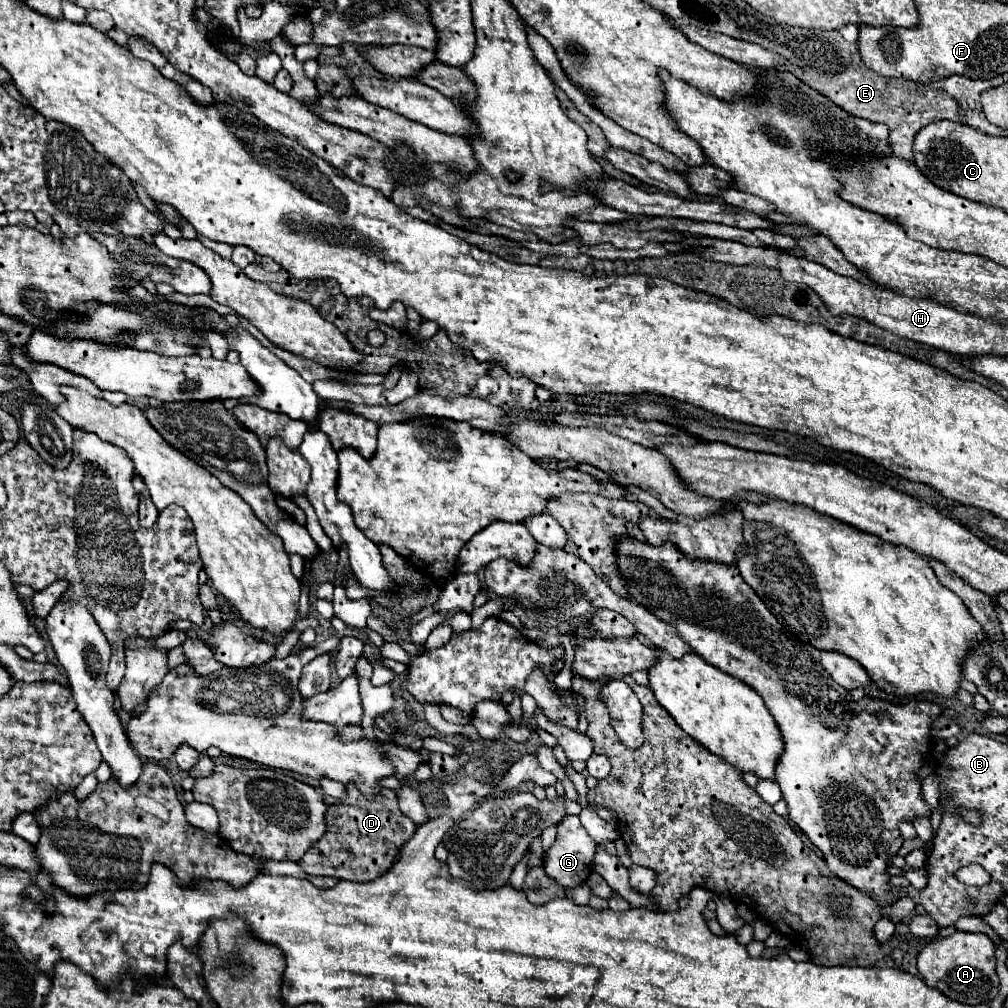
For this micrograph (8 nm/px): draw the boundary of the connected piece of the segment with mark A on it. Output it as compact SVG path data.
M956 932L948 938L932 938L918 952L918 972L922 974L926 986L940 990L952 1000L964 1004L986 1004L998 994L994 952L996 946L986 934Z

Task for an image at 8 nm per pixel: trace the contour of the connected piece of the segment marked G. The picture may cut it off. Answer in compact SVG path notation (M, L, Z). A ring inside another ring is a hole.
M566 816L558 824L554 846L548 850L544 868L560 886L574 888L592 872L596 842L590 838L578 816Z

